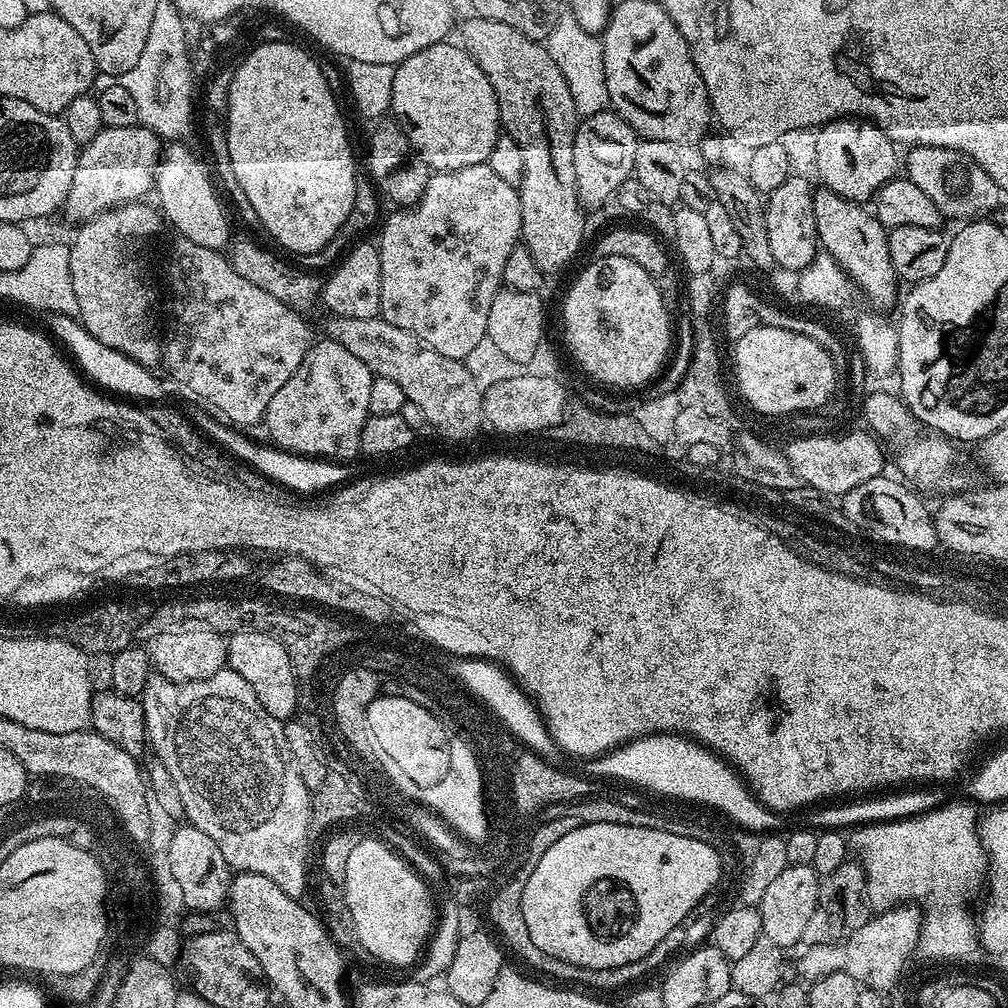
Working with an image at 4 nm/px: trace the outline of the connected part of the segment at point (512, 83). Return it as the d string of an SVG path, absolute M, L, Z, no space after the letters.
M472 14L469 20L462 20L458 24L458 43L470 54L470 58L474 58L474 62L478 62L478 70L490 78L490 86L494 86L494 94L498 98L498 114L503 131L520 150L524 167L518 187L522 206L520 235L523 247L530 250L530 255L541 272L551 274L566 267L579 254L580 247L584 244L586 212L580 203L578 178L574 178L574 138L578 117L574 98L570 98L570 86L566 86L562 70L558 70L554 58L543 43L526 38L525 34L505 23L494 22L494 18Z

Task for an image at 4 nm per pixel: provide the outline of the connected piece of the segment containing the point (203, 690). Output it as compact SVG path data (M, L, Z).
M225 666L205 680L195 680L194 682L182 682L175 684L159 674L149 675L146 686L142 693L142 703L144 705L144 717L146 718L146 730L148 731L148 744L156 751L155 759L160 761L162 766L170 772L174 778L175 785L178 786L182 804L185 807L187 823L193 824L202 834L210 834L222 850L222 858L226 858L229 868L236 872L253 872L262 874L264 878L276 876L276 840L278 840L278 796L282 794L282 784L286 782L284 772L282 772L282 762L280 762L280 744L278 738L283 734L283 727L278 726L278 722L270 714L256 714L256 703L258 698L254 690L250 690L248 680L242 673L235 672L234 669Z

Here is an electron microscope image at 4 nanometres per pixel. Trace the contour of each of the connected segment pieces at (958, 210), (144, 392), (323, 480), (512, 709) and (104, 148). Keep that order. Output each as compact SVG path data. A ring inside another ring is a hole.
M921 144L909 147L906 152L906 176L923 190L926 198L938 206L943 217L956 222L971 222L981 218L988 218L1001 207L1002 193L1000 187L966 154L958 150L946 150L940 146L922 146Z
M51 315L49 321L53 332L51 332L51 335L62 346L64 344L70 350L77 367L86 376L88 374L90 376L88 378L97 387L111 395L136 402L158 402L163 399L161 398L164 394L162 384L154 376L156 374L151 369L142 367L140 363L134 362L128 355L124 355L94 338L93 335L86 331L84 325L73 316Z
M209 417L210 418L202 419L201 422L199 420L198 424L201 431L210 438L214 444L220 446L220 448L230 453L234 458L251 467L265 478L269 478L274 483L292 492L304 496L322 494L349 483L355 477L352 468L354 467L353 465L344 462L330 461L321 457L301 456L299 453L287 452L272 444L258 444L250 440L246 435L240 433L243 431L215 417Z
M459 657L455 661L455 669L461 672L461 685L465 691L473 694L484 706L489 708L503 724L504 728L514 736L520 744L535 752L545 760L559 757L560 751L556 739L540 714L535 701L517 684L507 671L493 661L475 657Z
M140 124L125 128L106 128L100 131L98 138L83 145L79 149L76 165L74 166L74 182L70 182L70 194L62 209L62 216L75 222L92 220L98 214L109 212L125 202L140 202L145 199L147 192L153 191L156 182L156 169L162 159L162 140L148 128Z

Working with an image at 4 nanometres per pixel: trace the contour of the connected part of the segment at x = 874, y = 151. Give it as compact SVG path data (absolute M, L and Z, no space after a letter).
M845 118L843 120L831 120L823 125L815 133L816 136L816 172L820 175L819 183L829 188L834 194L838 194L844 200L852 200L856 204L864 204L875 197L876 192L886 182L897 179L902 168L902 156L898 153L897 145L876 124L859 118Z

